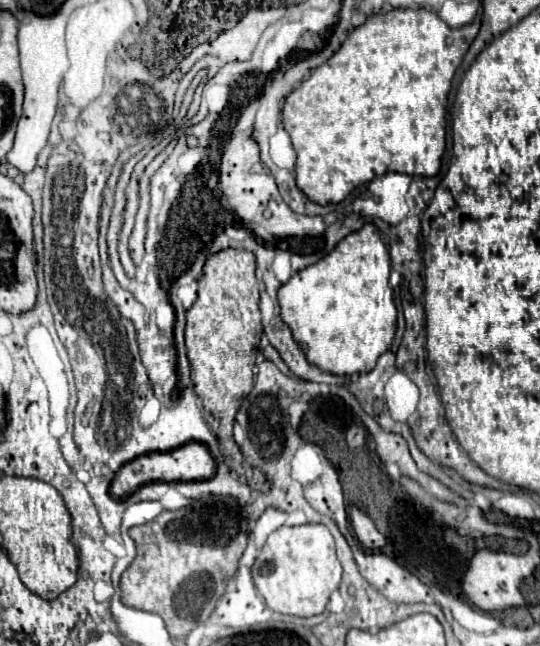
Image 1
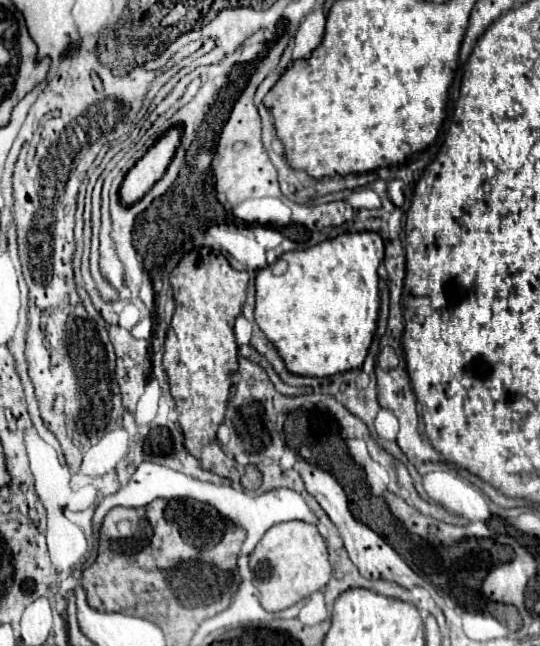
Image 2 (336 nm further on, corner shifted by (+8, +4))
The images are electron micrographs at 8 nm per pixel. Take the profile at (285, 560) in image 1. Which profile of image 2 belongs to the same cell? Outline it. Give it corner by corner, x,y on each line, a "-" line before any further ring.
300,520
272,526
250,554
250,568
254,572
256,588
260,590
260,604
268,612
280,612
294,606
302,598
324,588
332,576
324,538
314,524

